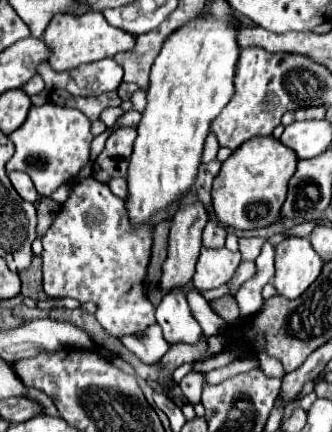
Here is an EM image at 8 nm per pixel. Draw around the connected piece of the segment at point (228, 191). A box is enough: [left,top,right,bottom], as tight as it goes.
[211,137,295,231]

